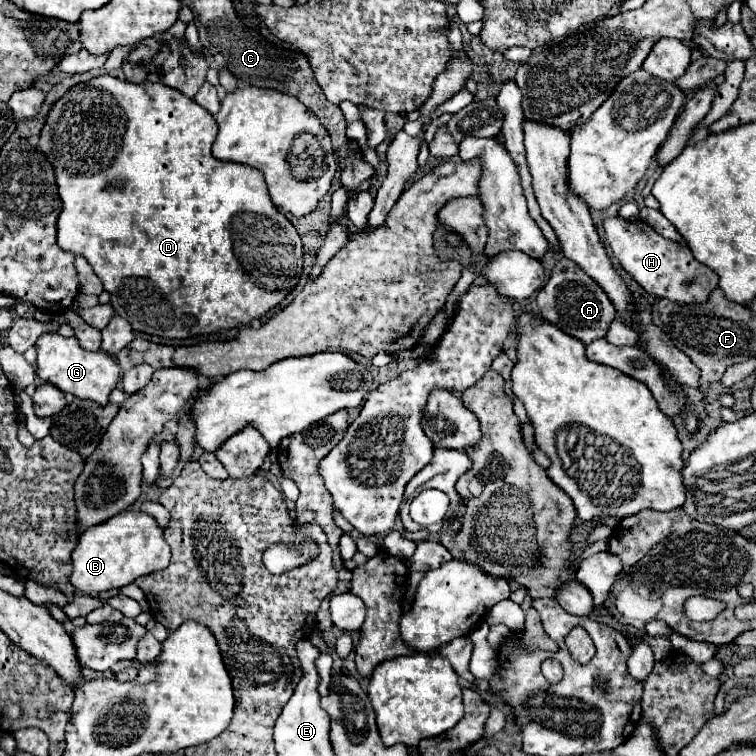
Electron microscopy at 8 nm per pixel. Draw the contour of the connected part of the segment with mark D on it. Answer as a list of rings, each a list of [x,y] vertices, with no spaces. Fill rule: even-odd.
[[[99,76],[89,80],[87,84],[77,84],[51,108],[47,116],[39,140],[39,150],[47,154],[49,162],[53,162],[55,166],[59,196],[63,200],[63,210],[57,222],[57,242],[63,250],[87,258],[87,262],[93,266],[95,274],[103,282],[103,288],[111,294],[113,310],[123,316],[135,332],[183,340],[191,336],[211,336],[223,330],[249,326],[253,320],[259,320],[267,312],[275,310],[287,298],[287,294],[295,290],[303,274],[303,242],[295,226],[271,202],[267,186],[263,182],[263,174],[243,164],[219,162],[217,158],[213,158],[211,146],[215,142],[215,136],[215,118],[209,116],[207,110],[197,106],[197,102],[193,102],[191,98],[159,82],[133,86],[131,82],[113,76]]]

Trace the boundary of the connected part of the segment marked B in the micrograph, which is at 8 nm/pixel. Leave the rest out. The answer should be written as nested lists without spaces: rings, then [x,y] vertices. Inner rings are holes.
[[[125,510],[109,518],[109,522],[85,530],[73,550],[71,584],[83,594],[99,594],[107,590],[121,590],[139,576],[165,570],[169,566],[171,550],[163,538],[163,530],[153,516],[145,512]]]

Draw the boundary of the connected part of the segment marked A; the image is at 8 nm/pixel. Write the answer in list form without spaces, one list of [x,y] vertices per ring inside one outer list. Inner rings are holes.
[[[561,258],[555,264],[549,282],[537,294],[537,306],[541,310],[541,320],[557,326],[583,344],[591,344],[593,340],[603,338],[607,334],[607,326],[611,324],[611,320],[615,320],[615,308],[611,306],[607,294],[569,258]]]

